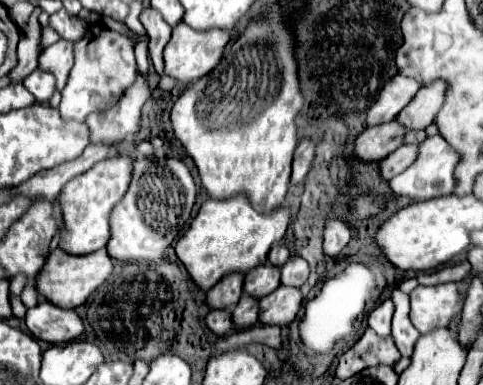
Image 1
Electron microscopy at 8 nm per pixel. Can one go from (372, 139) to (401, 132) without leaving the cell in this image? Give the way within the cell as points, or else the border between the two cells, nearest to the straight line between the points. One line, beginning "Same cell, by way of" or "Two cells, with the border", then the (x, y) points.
Same cell, by way of (377, 138)

